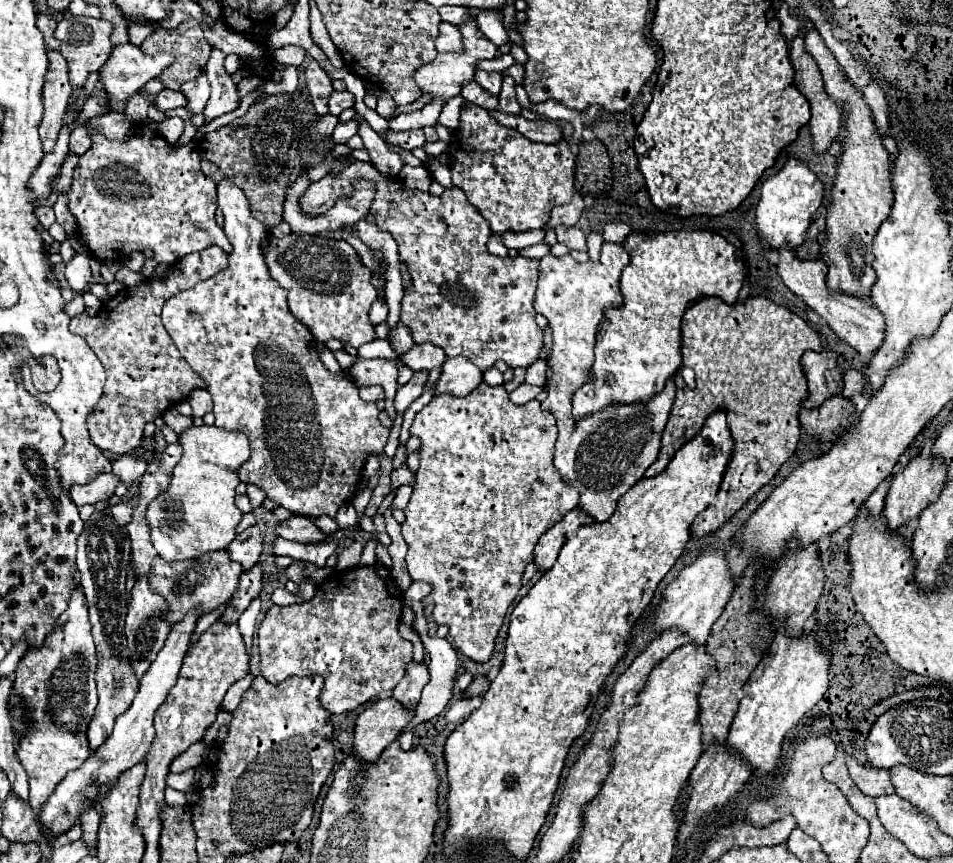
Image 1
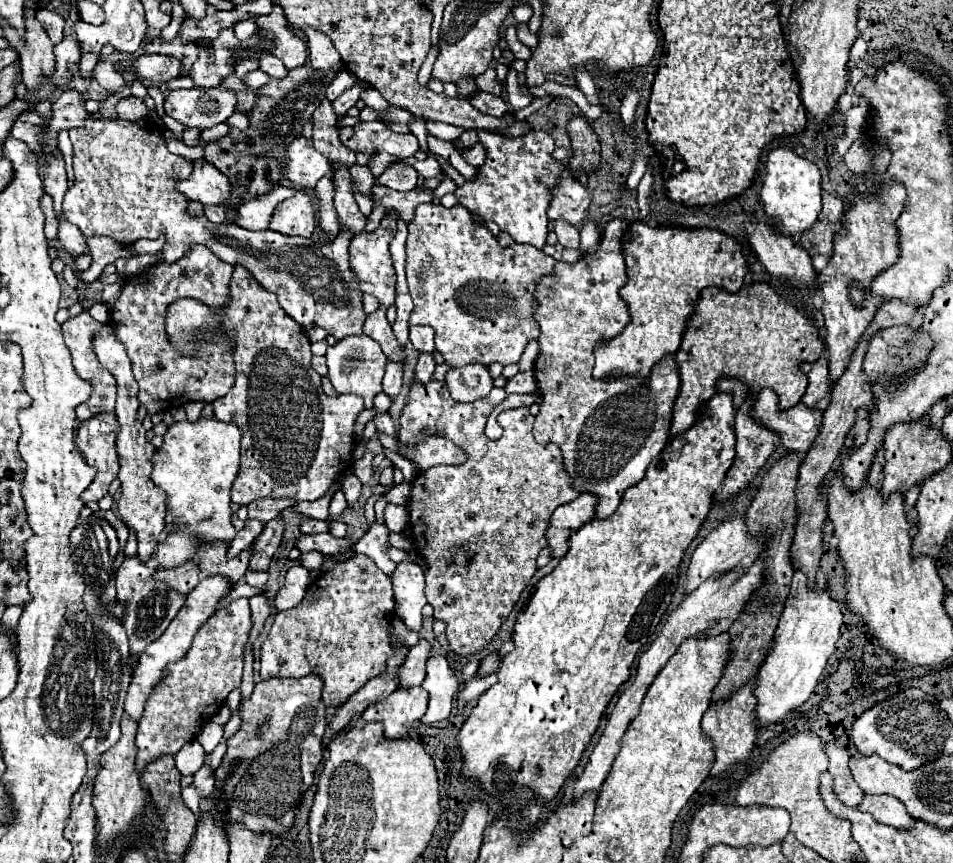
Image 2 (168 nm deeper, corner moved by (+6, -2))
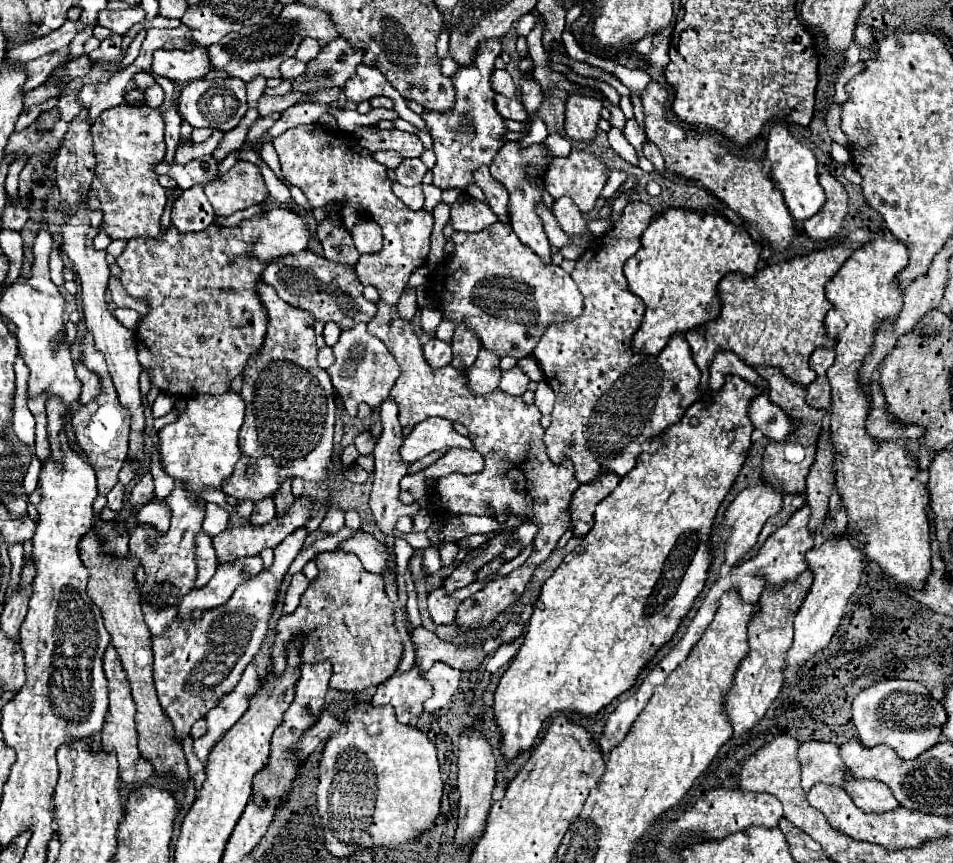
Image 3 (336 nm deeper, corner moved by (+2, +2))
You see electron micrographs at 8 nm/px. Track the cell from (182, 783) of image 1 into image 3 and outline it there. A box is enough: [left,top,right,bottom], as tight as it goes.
[193,662,259,764]

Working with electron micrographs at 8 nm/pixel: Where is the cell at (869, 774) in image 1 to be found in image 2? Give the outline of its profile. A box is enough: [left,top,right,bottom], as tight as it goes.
[823,744,863,806]

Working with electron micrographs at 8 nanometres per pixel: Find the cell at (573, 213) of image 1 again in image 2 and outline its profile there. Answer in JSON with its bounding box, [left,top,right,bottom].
[547,162,591,224]

